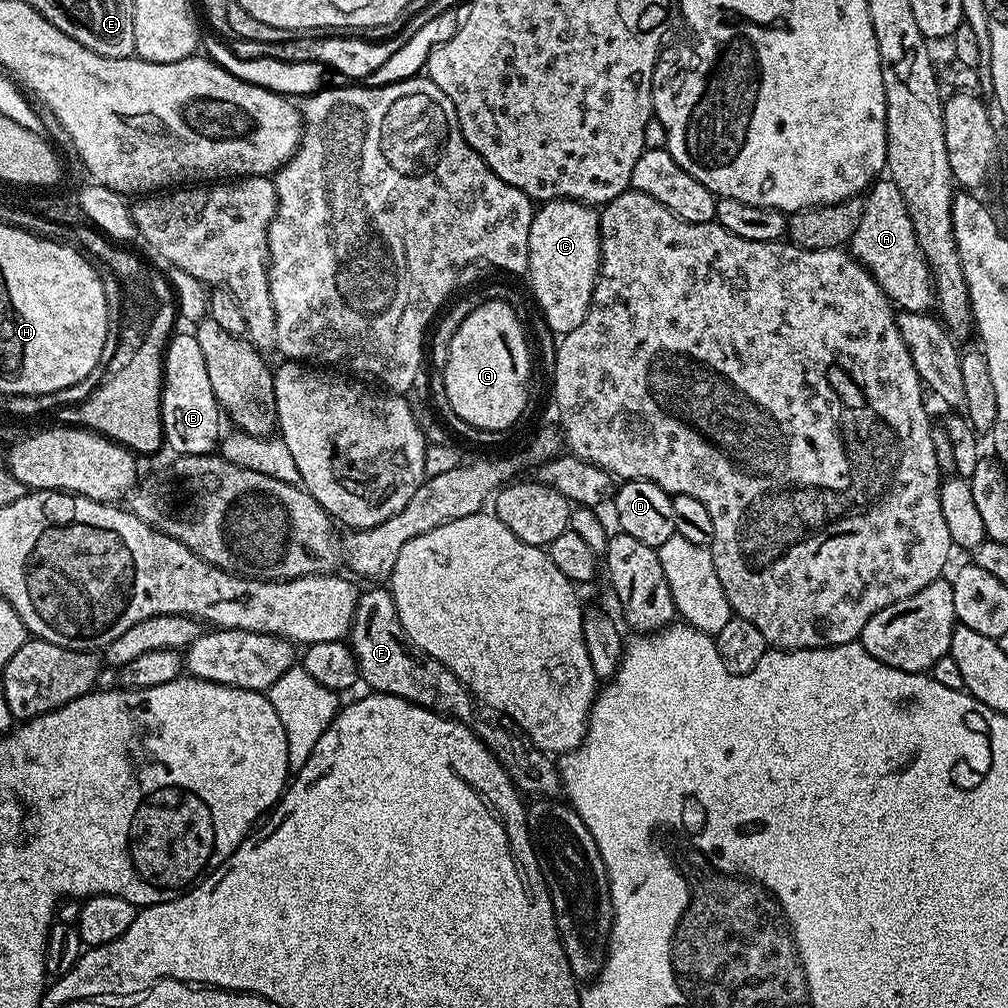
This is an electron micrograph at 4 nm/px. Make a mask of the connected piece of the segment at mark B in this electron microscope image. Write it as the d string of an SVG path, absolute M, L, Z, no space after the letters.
M177 331L164 349L164 394L160 397L164 415L164 438L167 447L172 447L180 456L207 456L217 451L222 439L222 431L220 432L222 409L210 384L206 372L206 358L202 356L201 347L198 346L198 341L191 331L184 331L187 332Z

